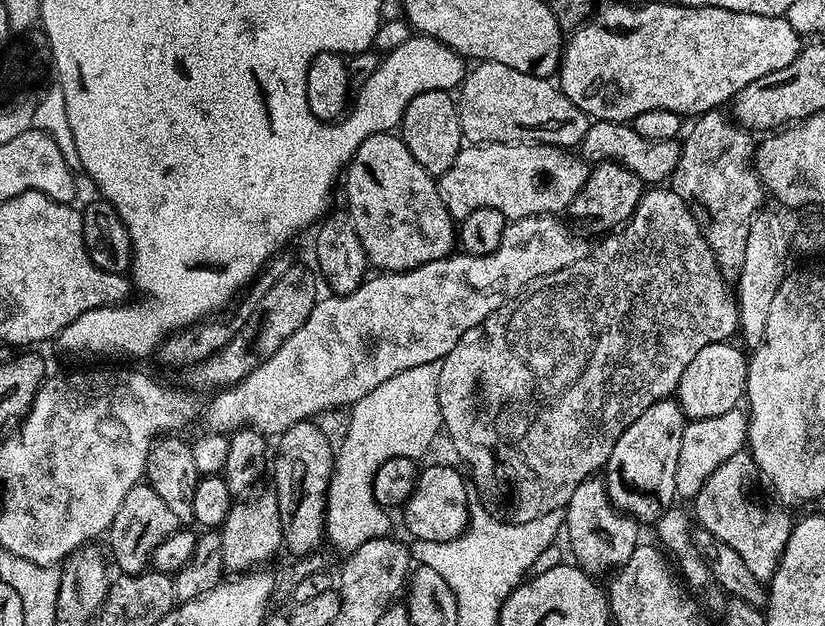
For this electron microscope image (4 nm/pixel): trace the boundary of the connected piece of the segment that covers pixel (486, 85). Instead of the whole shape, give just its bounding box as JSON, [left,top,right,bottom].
[458,62,590,150]

